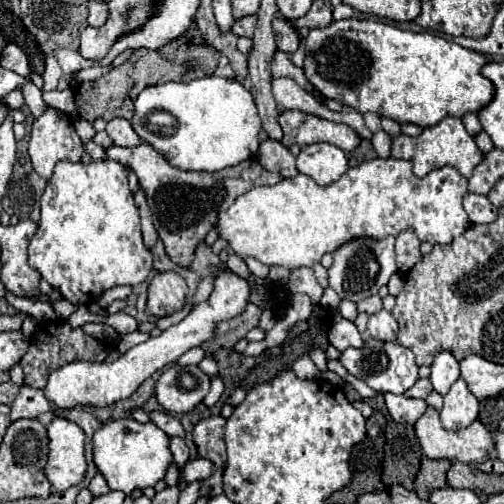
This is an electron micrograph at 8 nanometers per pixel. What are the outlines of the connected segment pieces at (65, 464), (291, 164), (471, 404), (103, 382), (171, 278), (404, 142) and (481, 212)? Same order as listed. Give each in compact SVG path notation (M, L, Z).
M56 417L48 425L50 455L46 465L46 477L56 493L78 485L88 471L84 457L84 431L68 419Z
M264 139L260 143L256 159L262 163L264 169L268 169L272 173L278 173L280 177L296 177L298 175L296 157L278 141Z
M458 379L444 395L444 407L440 411L444 429L464 429L478 419L478 399L470 393L464 379Z
M226 265L212 269L214 275L214 289L210 297L198 305L192 307L192 311L176 325L168 327L156 337L150 337L148 341L132 347L126 351L120 359L110 363L98 363L98 361L82 361L82 363L68 363L66 367L60 367L50 373L48 385L44 389L44 395L54 401L62 409L72 409L78 403L80 405L94 405L94 407L106 407L120 399L130 397L154 371L174 363L182 353L188 349L200 347L204 341L208 341L218 323L232 319L240 315L248 303L250 297L250 285L244 277L232 273Z
M176 271L158 273L148 287L146 313L152 317L168 317L184 307L186 293L186 281Z
M446 117L438 125L424 127L422 135L408 137L398 135L392 139L392 157L396 159L410 159L414 163L414 175L424 177L432 169L440 169L444 165L452 165L466 178L470 178L474 167L482 161L484 153L478 149L476 141L468 135L462 121L458 117Z
M468 193L464 199L464 211L468 213L472 223L492 223L496 219L498 209L484 195Z

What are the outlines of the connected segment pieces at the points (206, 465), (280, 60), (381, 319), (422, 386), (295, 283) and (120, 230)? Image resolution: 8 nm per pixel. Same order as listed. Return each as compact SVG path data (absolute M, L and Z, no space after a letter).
M194 459L194 461L190 461L184 467L180 479L182 481L202 481L202 479L212 477L212 473L214 473L212 461L208 461L208 459Z
M276 51L274 59L272 59L272 77L274 77L274 79L278 79L278 77L290 77L290 79L294 79L296 83L300 83L306 91L312 91L312 85L310 85L310 81L306 79L304 71L302 71L300 67L296 67L296 65L290 61L290 57L288 57L286 53L282 53L282 51Z
M380 311L374 313L368 321L368 333L372 339L378 341L396 341L396 333L398 333L398 323L396 319L388 313L388 311Z
M418 379L418 381L414 383L414 387L410 387L404 395L406 395L406 397L426 399L430 393L432 393L432 383L430 383L430 379Z
M310 267L294 269L290 273L288 289L290 289L290 293L304 293L304 295L308 295L312 299L312 303L318 303L320 297L322 297L322 287L316 281L316 277L314 277Z
M58 163L40 205L42 219L36 235L30 241L28 263L42 275L42 279L58 289L64 299L74 305L86 305L114 285L138 285L148 277L152 269L152 253L142 243L138 209L128 189L128 171L120 163Z

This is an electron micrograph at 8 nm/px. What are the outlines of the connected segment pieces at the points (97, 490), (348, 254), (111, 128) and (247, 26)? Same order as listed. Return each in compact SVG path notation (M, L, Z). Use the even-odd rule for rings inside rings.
M96 473L96 477L90 481L88 489L90 489L90 493L92 493L94 497L104 495L104 493L110 493L110 487L108 487L108 483L106 483L106 479L104 479L102 473Z
M386 237L380 241L374 239L354 239L334 251L334 263L328 269L330 287L340 295L340 299L362 301L370 295L376 295L382 285L388 283L390 275L398 271L396 255L394 255L394 237Z
M126 119L108 121L106 133L110 135L112 143L118 147L136 147L140 143L138 135L134 135L134 129L130 127L130 121L126 121Z
M256 15L242 17L242 19L234 21L232 33L236 33L238 37L252 37L254 35L254 27L256 27Z

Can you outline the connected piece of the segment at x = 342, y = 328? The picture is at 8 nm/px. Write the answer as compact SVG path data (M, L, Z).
M342 319L340 323L332 325L332 329L328 333L328 339L338 351L344 351L348 347L356 347L356 349L364 347L364 339L360 337L356 325L348 319Z

